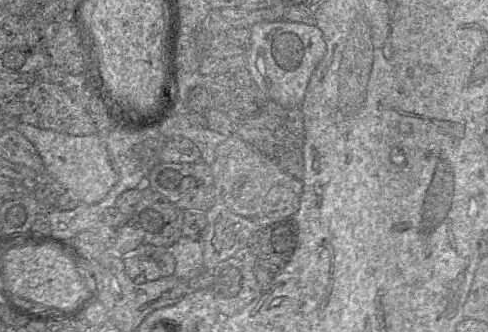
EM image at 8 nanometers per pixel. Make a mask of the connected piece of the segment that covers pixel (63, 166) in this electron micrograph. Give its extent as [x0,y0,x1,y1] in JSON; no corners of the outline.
[17,122,118,204]

